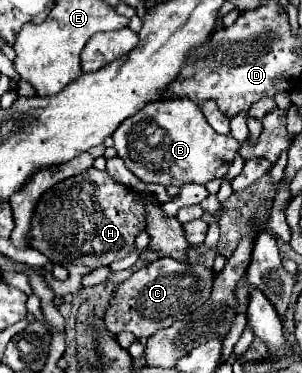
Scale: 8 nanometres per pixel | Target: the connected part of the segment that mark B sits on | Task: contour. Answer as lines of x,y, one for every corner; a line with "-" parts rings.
189,98
147,104
135,116
121,122
113,142
117,156
141,182
163,186
207,184
213,178
223,178
239,148
231,136
221,136
207,124
201,108

